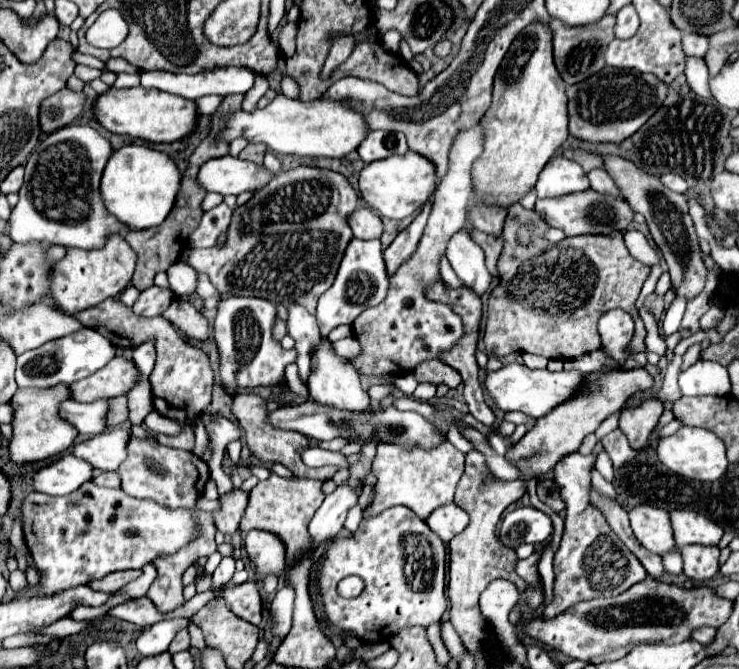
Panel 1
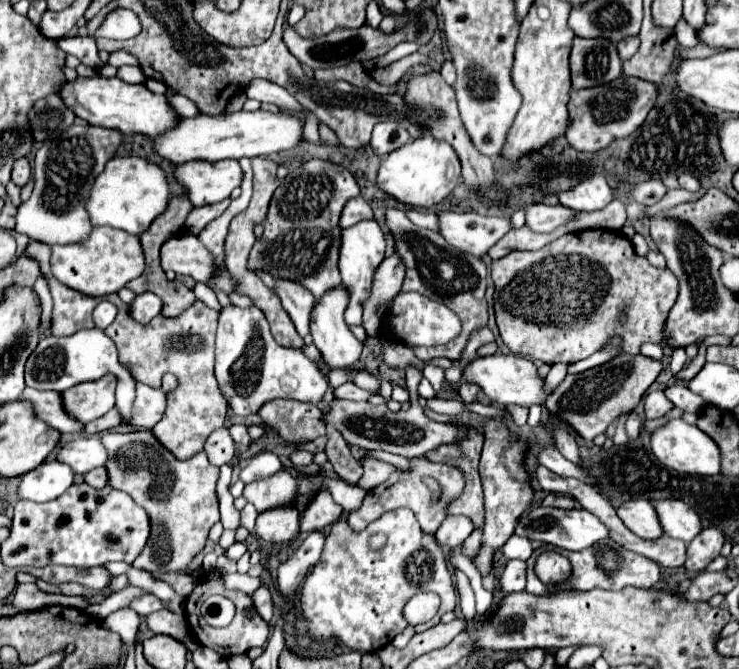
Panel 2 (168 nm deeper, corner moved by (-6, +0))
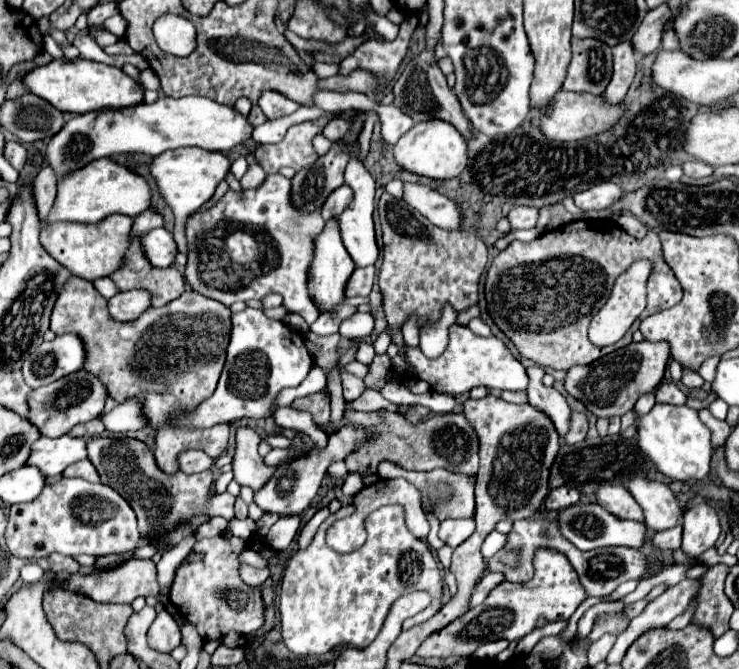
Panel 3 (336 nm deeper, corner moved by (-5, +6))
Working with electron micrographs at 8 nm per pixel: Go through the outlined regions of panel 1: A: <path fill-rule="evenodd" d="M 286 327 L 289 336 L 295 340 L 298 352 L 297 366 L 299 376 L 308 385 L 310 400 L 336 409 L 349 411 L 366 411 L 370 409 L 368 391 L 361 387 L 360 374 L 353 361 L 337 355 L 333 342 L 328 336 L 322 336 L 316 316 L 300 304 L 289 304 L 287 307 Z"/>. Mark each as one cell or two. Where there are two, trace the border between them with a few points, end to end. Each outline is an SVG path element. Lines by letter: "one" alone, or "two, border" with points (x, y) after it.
A: two, border (321, 335), (311, 352), (310, 373), (306, 381)

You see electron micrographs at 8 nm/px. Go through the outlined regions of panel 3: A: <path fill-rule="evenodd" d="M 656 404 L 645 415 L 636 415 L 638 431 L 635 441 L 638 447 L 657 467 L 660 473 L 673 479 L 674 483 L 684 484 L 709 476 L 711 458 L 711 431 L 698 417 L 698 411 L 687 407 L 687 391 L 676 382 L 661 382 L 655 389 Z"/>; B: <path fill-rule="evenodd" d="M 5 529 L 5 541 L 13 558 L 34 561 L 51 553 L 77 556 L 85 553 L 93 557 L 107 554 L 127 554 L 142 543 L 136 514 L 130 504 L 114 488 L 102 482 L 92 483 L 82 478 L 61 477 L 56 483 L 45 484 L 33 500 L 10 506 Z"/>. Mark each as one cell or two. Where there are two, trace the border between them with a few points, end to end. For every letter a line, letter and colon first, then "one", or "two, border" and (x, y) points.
A: two, border (656, 402), (670, 404), (684, 404)
B: one

